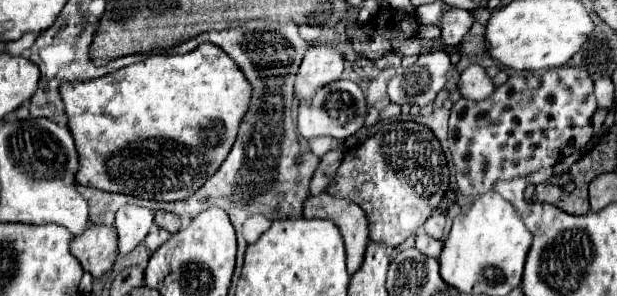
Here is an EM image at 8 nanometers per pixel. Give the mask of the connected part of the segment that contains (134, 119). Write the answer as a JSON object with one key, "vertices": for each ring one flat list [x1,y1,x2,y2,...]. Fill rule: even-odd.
{"vertices":[[203,43,195,51,185,53,185,55,149,55,139,63,127,65,127,67,113,71,111,75,103,75,99,79,91,79,91,81,83,81,83,83,61,83,59,93,61,93,61,99,65,103,67,125,69,125,69,131,75,139,75,147,77,147,77,153,79,153,79,171,75,175,77,185,95,187,95,189,111,191,111,193,135,195,135,197,143,197,143,199,181,201,181,199,187,199,191,193,195,193,219,169,219,165,223,163,223,159,231,151,235,137,237,137,239,123,241,123,241,119,243,119,243,115,249,107,251,85,245,79,245,75,241,73,241,69,233,63,233,59,229,59,213,43]]}

